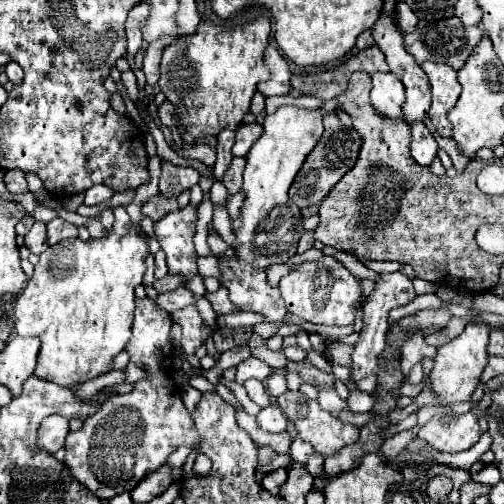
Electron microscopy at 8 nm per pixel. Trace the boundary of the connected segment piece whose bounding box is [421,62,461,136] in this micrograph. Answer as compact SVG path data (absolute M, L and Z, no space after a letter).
M423 62L421 68L429 76L431 94L433 94L429 118L441 136L451 136L453 126L447 120L447 112L455 106L455 102L461 94L461 84L457 80L457 72L449 64L437 64L437 62Z

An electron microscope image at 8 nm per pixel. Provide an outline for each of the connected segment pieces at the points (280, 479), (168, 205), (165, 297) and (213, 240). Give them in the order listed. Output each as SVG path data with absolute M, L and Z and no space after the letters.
M279 468L279 470L273 470L273 472L267 472L265 478L263 478L263 488L273 494L273 496L279 496L279 488L281 484L287 480L287 470L285 468Z
M155 194L153 198L149 198L149 200L141 206L141 212L155 222L155 220L163 218L167 212L173 212L173 210L177 210L177 208L179 208L179 206L177 206L177 198L175 198L175 196L165 198L163 194Z
M179 286L177 290L159 294L159 298L155 302L159 304L159 308L165 308L167 312L175 312L175 310L181 310L181 308L195 304L197 300L195 300L195 294L191 290L187 290L185 286Z
M210 228L208 232L207 242L215 255L224 255L226 258L235 257L233 249L221 239L215 229Z

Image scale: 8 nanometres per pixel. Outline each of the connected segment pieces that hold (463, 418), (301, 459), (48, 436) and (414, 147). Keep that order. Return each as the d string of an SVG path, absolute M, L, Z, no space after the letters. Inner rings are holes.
M473 412L455 416L451 420L445 420L445 416L437 414L425 426L421 426L419 432L429 446L433 446L439 452L451 454L469 450L473 444L477 444L481 436L479 420Z
M295 438L295 440L293 440L293 444L291 444L291 458L293 458L295 462L305 464L305 462L307 462L307 458L309 458L311 454L315 454L315 450L313 450L313 446L311 446L311 444L307 444L307 442L299 440L299 438Z
M53 414L39 426L39 446L45 452L55 454L63 446L67 432L69 432L69 420L65 416Z
M423 122L411 124L411 156L419 164L431 164L437 154L437 140L431 136L429 128Z

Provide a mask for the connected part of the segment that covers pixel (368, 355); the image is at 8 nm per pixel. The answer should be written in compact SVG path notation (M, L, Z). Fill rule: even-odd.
M401 272L381 274L381 280L377 282L373 294L367 298L367 304L363 306L365 308L365 320L363 320L365 324L363 324L361 336L355 344L355 350L353 350L353 378L355 378L355 384L359 390L371 394L379 386L379 382L377 382L377 358L379 358L379 352L383 352L383 348L385 348L385 336L389 330L389 324L387 324L389 310L403 306L403 304L409 304L415 296L417 294L413 290L413 284L405 274L401 274Z

